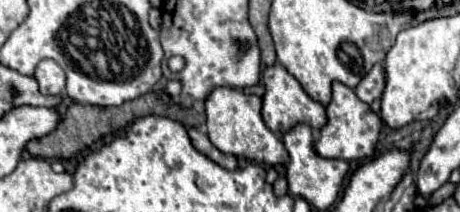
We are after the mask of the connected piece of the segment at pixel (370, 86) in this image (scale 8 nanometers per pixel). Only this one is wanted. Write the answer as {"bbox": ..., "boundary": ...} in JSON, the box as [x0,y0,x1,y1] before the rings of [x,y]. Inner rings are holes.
{"bbox":[354,63,386,103],"boundary":[[[376,63],[370,69],[370,73],[358,83],[358,87],[354,91],[356,91],[356,95],[364,103],[372,103],[374,99],[378,99],[382,95],[384,83],[386,83],[386,79],[384,79],[384,67],[382,67],[382,63]]]}

